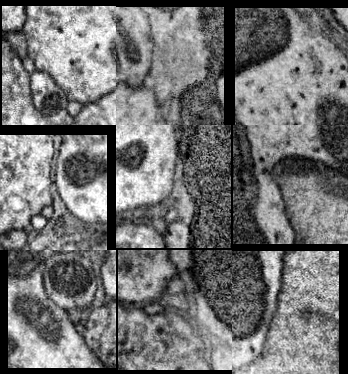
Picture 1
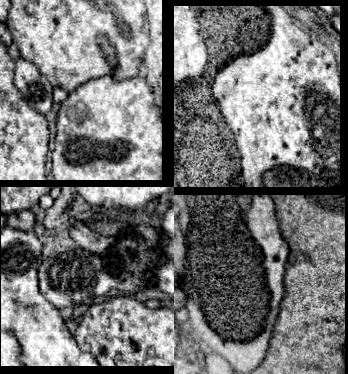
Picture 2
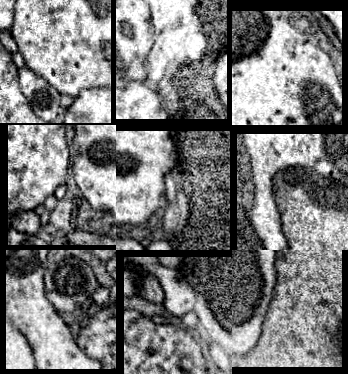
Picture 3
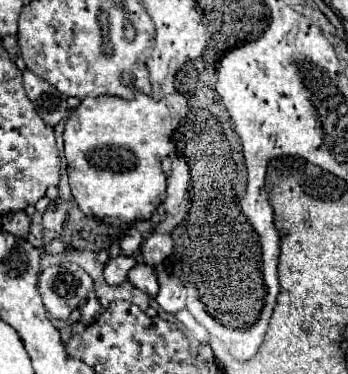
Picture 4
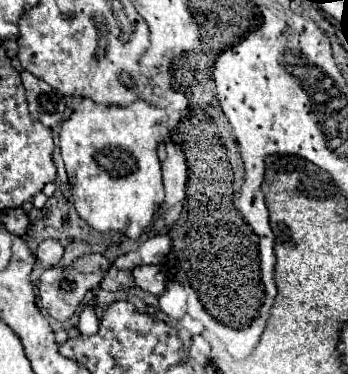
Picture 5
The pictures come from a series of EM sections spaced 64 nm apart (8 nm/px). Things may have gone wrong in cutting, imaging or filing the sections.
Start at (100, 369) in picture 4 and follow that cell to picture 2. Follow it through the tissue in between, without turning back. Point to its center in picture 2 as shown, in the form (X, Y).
(149, 358)

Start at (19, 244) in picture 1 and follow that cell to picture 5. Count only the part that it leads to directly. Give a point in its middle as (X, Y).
(15, 220)

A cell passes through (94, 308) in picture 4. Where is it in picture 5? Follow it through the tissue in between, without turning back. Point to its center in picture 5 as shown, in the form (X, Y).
(89, 324)

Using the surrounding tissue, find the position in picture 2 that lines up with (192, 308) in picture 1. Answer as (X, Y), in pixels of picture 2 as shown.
(188, 320)

